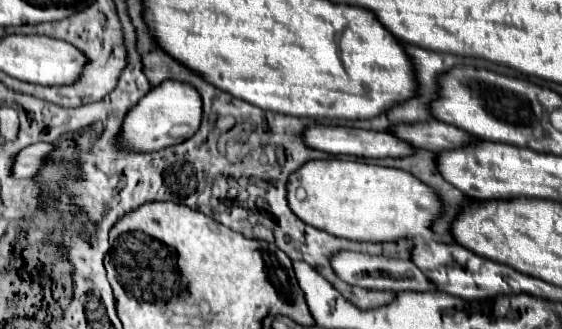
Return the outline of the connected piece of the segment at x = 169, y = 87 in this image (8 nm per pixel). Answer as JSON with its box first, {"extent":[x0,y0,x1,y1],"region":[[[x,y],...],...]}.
{"extent":[117,81,201,153],"region":[[[165,81],[161,87],[151,89],[137,105],[129,109],[123,119],[121,133],[117,139],[119,149],[137,149],[139,153],[159,151],[189,139],[201,123],[201,95],[187,83]]]}

